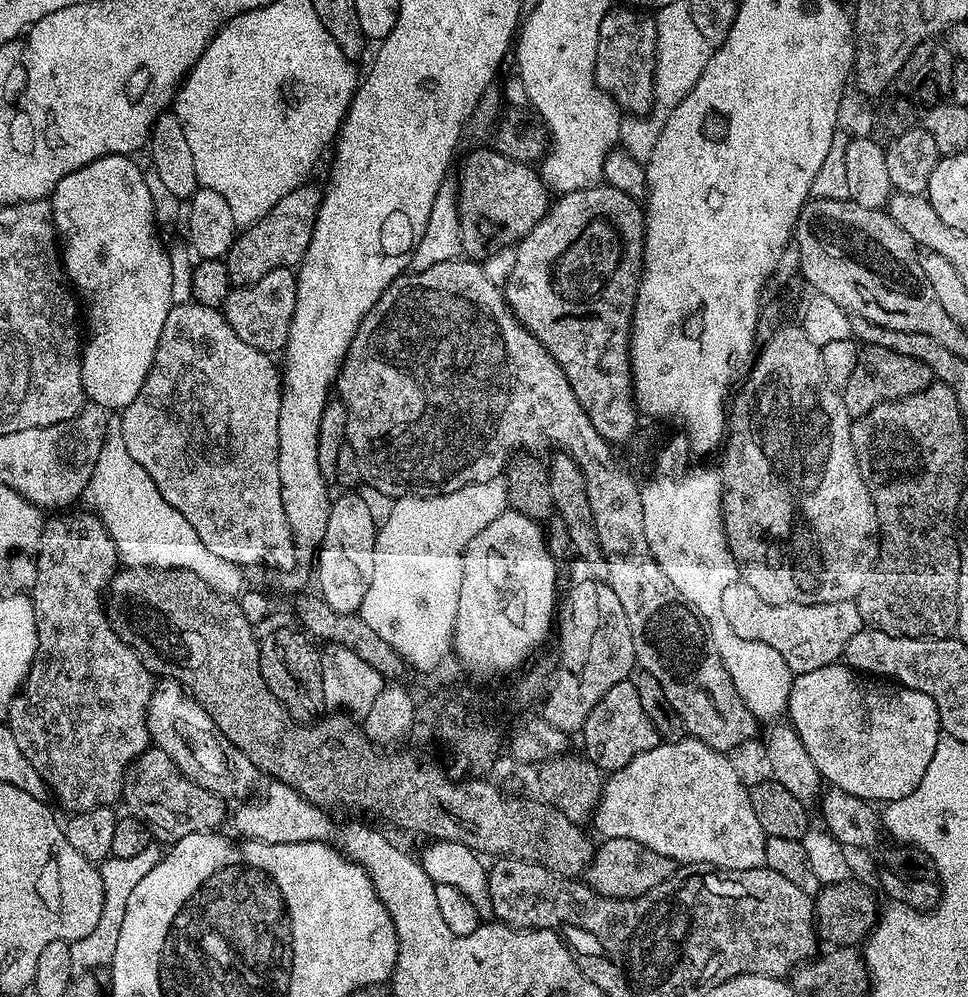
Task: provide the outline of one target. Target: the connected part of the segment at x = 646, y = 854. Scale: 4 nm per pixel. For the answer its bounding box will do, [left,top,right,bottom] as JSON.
[586,838,676,900]

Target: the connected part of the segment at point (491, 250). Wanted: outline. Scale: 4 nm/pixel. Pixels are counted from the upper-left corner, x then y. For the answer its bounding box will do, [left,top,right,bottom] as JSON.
[458,146,551,262]

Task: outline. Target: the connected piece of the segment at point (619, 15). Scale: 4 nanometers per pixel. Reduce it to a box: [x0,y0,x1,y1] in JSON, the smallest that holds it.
[596,6,656,116]

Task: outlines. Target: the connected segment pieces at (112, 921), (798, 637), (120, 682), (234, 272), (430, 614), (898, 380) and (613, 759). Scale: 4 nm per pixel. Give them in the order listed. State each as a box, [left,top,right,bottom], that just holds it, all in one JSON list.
[[70,846,162,970],[722,582,865,674],[6,510,158,814],[226,182,321,286],[370,478,509,674],[842,346,933,418],[582,679,662,774]]

